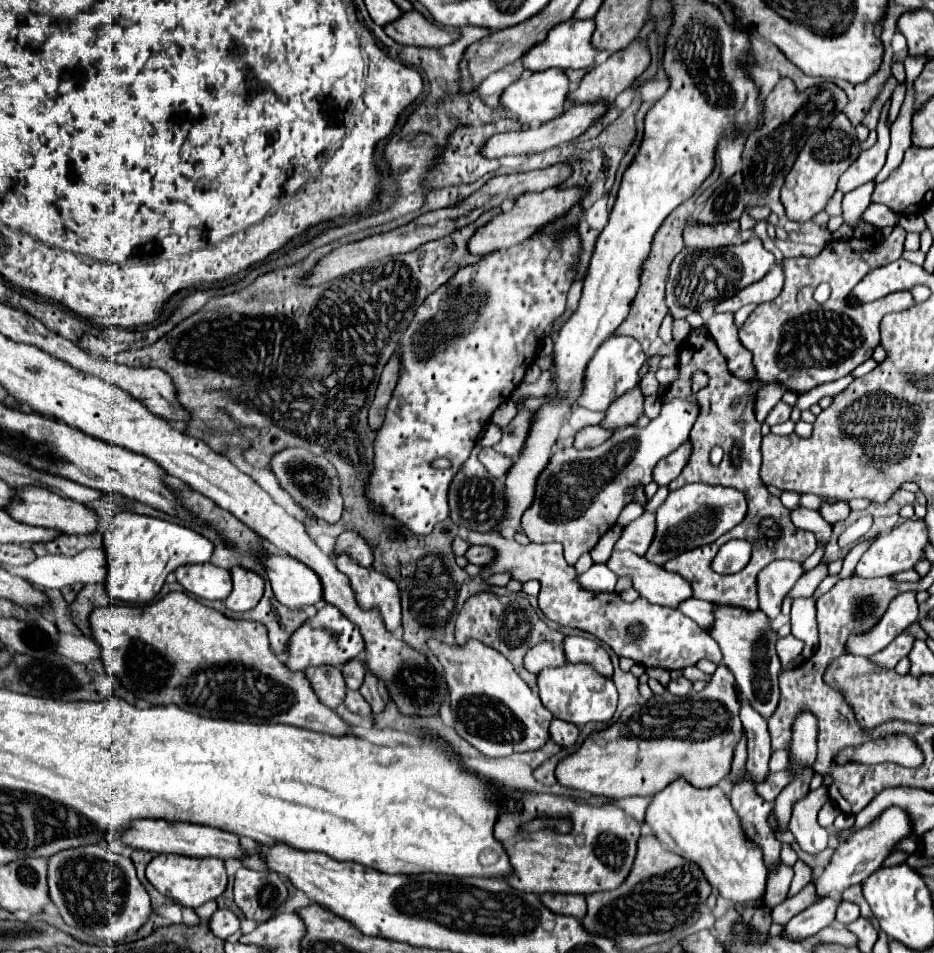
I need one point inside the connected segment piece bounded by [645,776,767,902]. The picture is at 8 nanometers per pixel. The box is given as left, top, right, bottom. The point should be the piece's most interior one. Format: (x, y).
(701, 825)

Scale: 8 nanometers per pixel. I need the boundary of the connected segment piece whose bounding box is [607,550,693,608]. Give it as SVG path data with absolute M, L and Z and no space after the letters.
M613 552L607 568L617 576L631 576L633 588L651 604L677 608L681 602L693 598L691 584L677 572L651 564L633 552Z

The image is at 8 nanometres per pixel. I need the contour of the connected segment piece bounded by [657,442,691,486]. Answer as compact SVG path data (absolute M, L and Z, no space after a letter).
M689 442L681 444L675 452L671 452L669 456L665 456L659 464L657 464L657 484L659 486L669 486L671 480L675 480L681 470L687 464L687 456L691 454L689 450Z

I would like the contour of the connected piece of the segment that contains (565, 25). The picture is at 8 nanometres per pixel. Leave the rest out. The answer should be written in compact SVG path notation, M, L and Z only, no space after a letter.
M565 20L557 24L545 38L545 42L533 46L521 60L523 66L529 70L547 70L547 68L561 68L561 70L577 70L587 68L599 54L599 50L591 44L591 36L595 32L595 20Z

